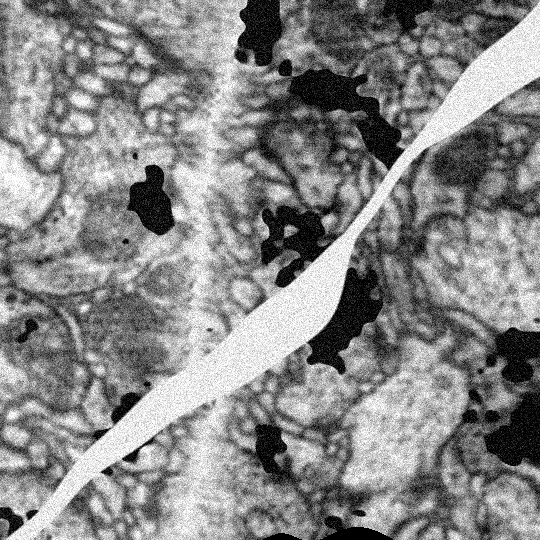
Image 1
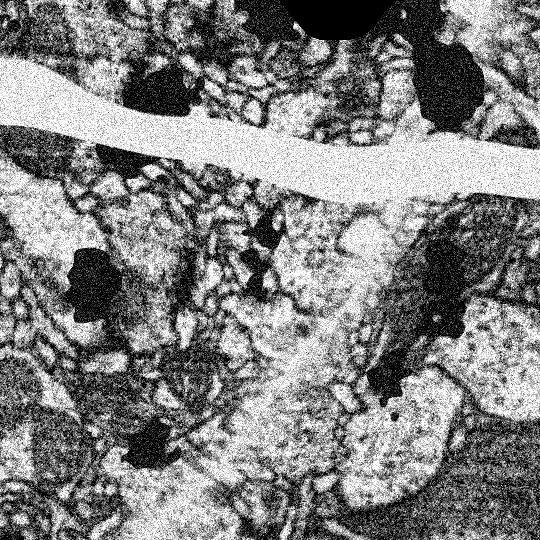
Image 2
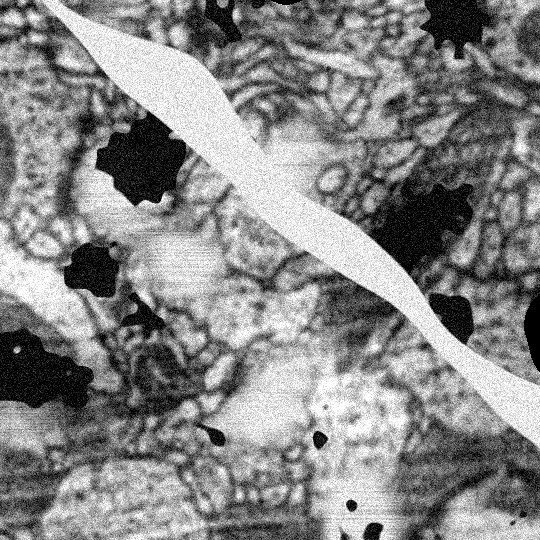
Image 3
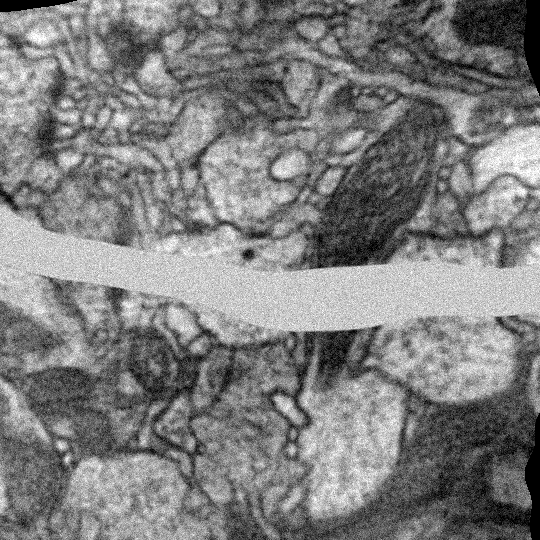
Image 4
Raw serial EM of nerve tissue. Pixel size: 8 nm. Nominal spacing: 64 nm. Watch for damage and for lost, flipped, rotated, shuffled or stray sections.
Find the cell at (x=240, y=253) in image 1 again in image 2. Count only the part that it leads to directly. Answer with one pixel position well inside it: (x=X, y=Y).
(x=247, y=372)

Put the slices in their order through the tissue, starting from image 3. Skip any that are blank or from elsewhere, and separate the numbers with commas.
3, 4, 2, 1

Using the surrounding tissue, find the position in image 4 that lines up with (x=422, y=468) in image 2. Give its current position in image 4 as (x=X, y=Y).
(x=381, y=473)

